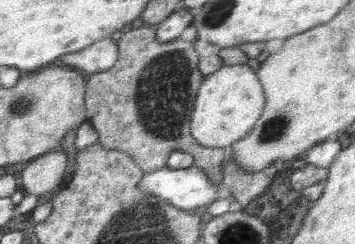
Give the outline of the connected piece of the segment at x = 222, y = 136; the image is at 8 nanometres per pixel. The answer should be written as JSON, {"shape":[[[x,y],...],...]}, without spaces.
{"shape":[[[247,64],[223,65],[201,84],[192,113],[191,134],[198,144],[227,149],[252,131],[263,115],[267,94],[255,71]]]}

